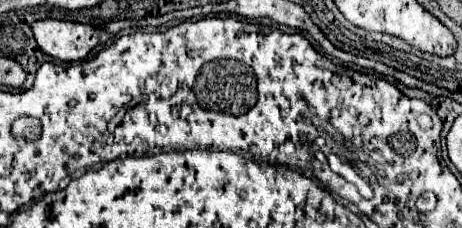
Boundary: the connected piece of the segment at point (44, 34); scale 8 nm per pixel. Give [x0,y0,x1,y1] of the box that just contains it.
[32,19,112,63]

